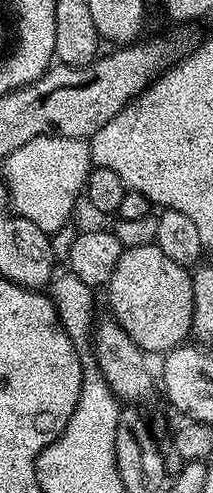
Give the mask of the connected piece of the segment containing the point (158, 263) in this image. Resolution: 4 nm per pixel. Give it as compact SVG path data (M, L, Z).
M158 244L123 249L116 271L108 286L113 320L147 354L165 355L177 349L191 336L192 279L191 270L176 263L160 251Z

